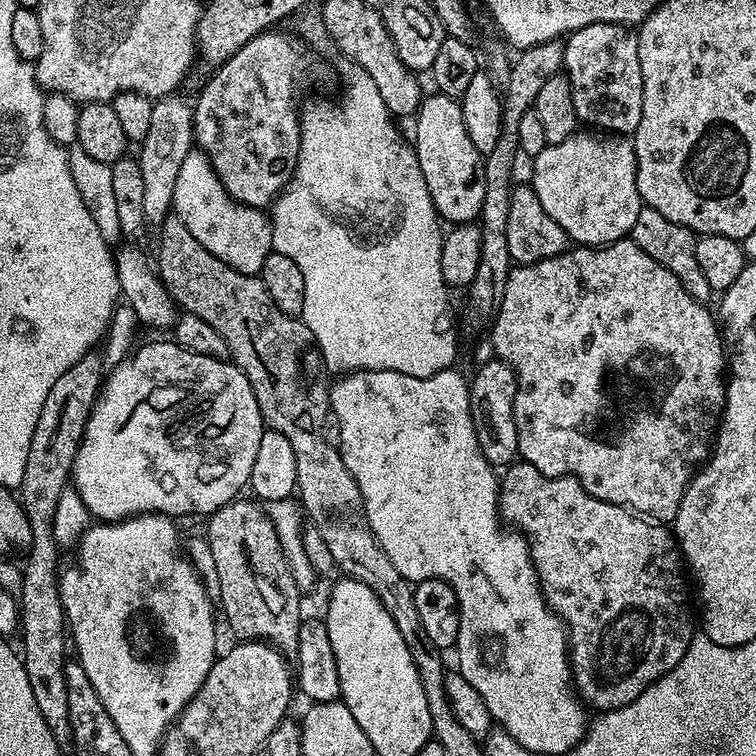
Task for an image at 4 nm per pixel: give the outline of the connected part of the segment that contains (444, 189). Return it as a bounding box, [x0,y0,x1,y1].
[414,94,486,225]

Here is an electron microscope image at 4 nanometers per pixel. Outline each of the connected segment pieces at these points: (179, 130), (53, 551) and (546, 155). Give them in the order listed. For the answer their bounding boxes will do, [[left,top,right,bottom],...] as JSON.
[[138,94,194,226],[18,352,103,754],[530,130,642,246]]

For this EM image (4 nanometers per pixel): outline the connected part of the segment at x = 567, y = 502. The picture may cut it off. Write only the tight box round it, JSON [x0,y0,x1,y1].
[499,462,694,710]

